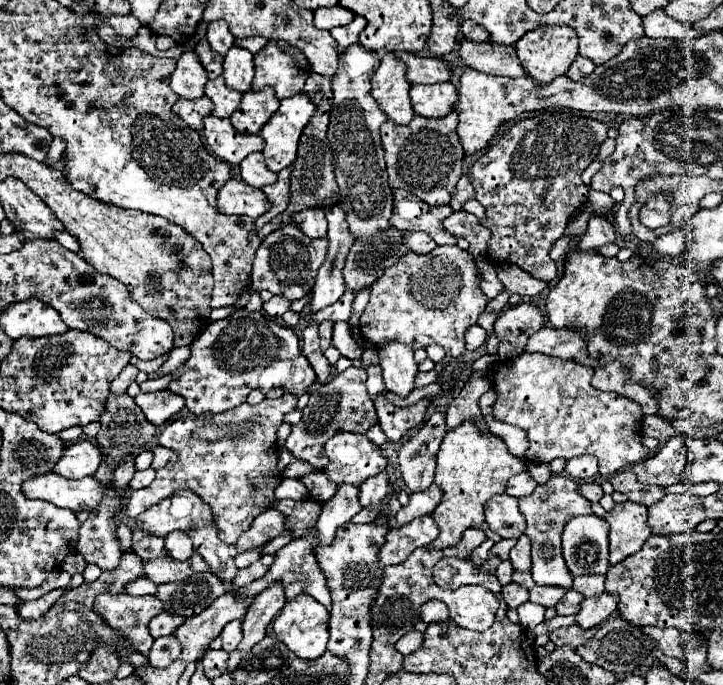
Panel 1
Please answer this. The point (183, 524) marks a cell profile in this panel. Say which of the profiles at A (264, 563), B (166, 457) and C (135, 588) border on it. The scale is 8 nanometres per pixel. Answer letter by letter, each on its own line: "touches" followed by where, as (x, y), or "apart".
A: touches (234, 578)
B: apart
C: apart

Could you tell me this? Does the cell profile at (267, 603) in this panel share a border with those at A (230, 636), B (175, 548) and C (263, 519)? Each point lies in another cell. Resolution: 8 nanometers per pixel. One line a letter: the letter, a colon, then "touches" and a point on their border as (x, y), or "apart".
A: touches (241, 639)
B: apart
C: apart

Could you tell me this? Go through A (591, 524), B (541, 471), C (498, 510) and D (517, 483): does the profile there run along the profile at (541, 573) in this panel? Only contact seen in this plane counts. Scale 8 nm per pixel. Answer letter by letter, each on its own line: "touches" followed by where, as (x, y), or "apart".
A: touches (561, 541)
B: touches (545, 481)
C: touches (521, 514)
D: touches (529, 494)

